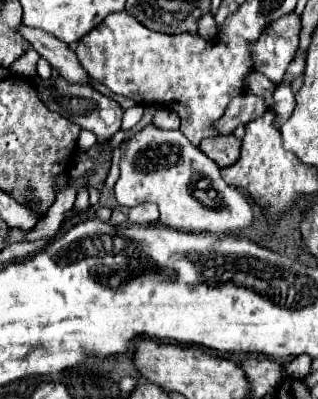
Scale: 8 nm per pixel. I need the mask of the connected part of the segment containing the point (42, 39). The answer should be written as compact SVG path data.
M19 25L17 29L25 41L31 43L31 47L45 57L57 71L61 77L65 77L67 81L81 81L87 83L89 75L85 73L85 69L81 67L81 63L77 61L77 55L57 37L41 31L41 29L31 29L25 25Z

